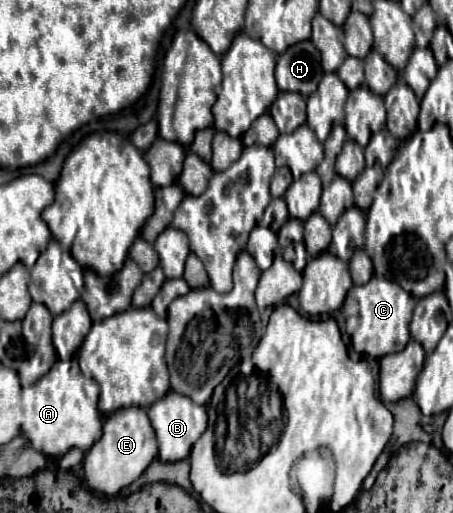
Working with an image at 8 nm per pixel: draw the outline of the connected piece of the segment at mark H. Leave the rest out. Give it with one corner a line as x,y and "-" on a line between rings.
300,41
300,43
288,47
282,55
278,55
278,61
276,61
276,83
278,83
280,91
296,91
296,93
308,97
310,93
316,91
322,75
324,75
324,71
320,67
320,53
312,45
312,41

